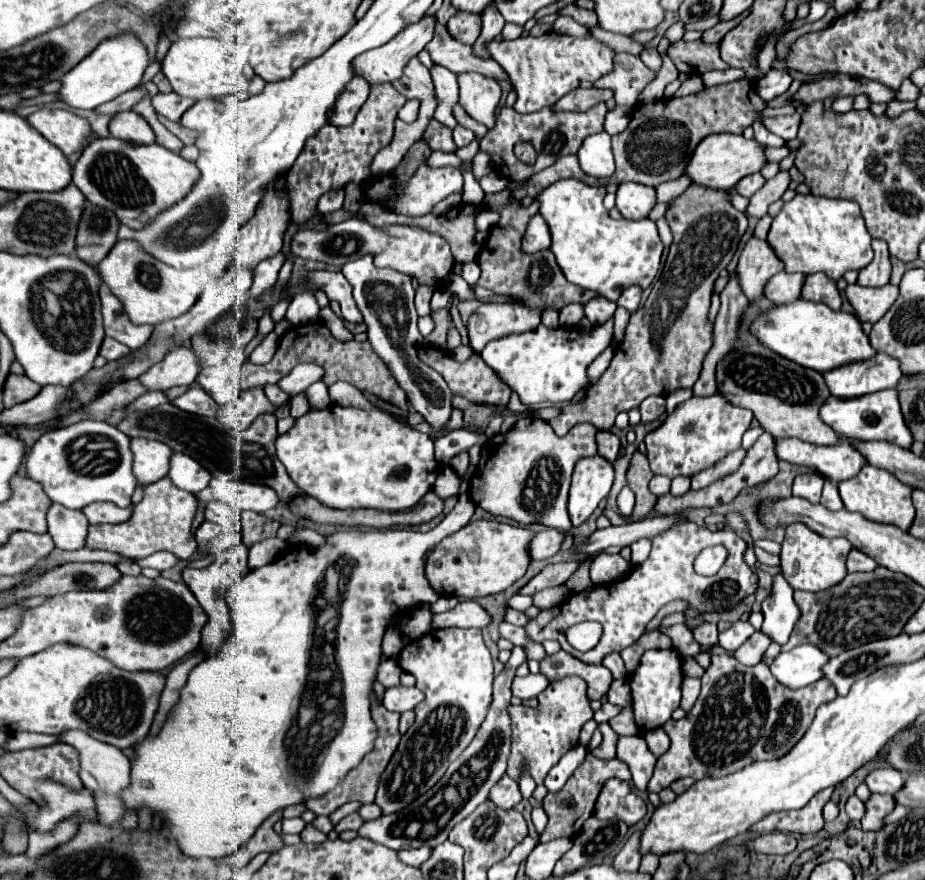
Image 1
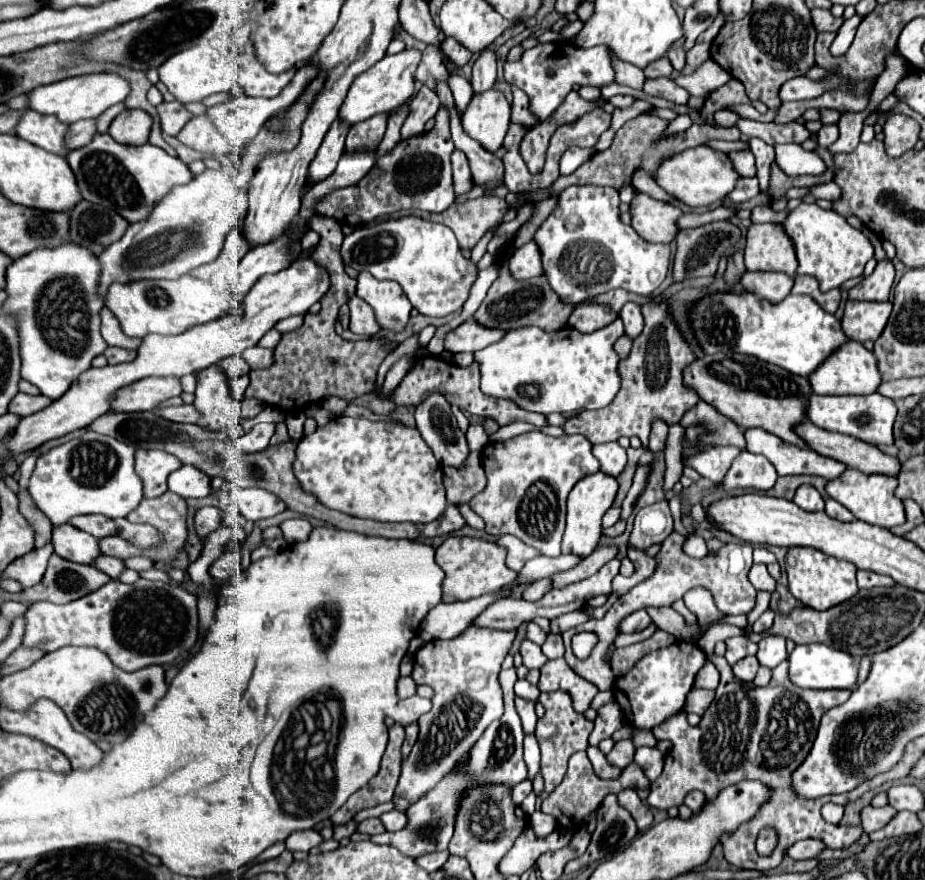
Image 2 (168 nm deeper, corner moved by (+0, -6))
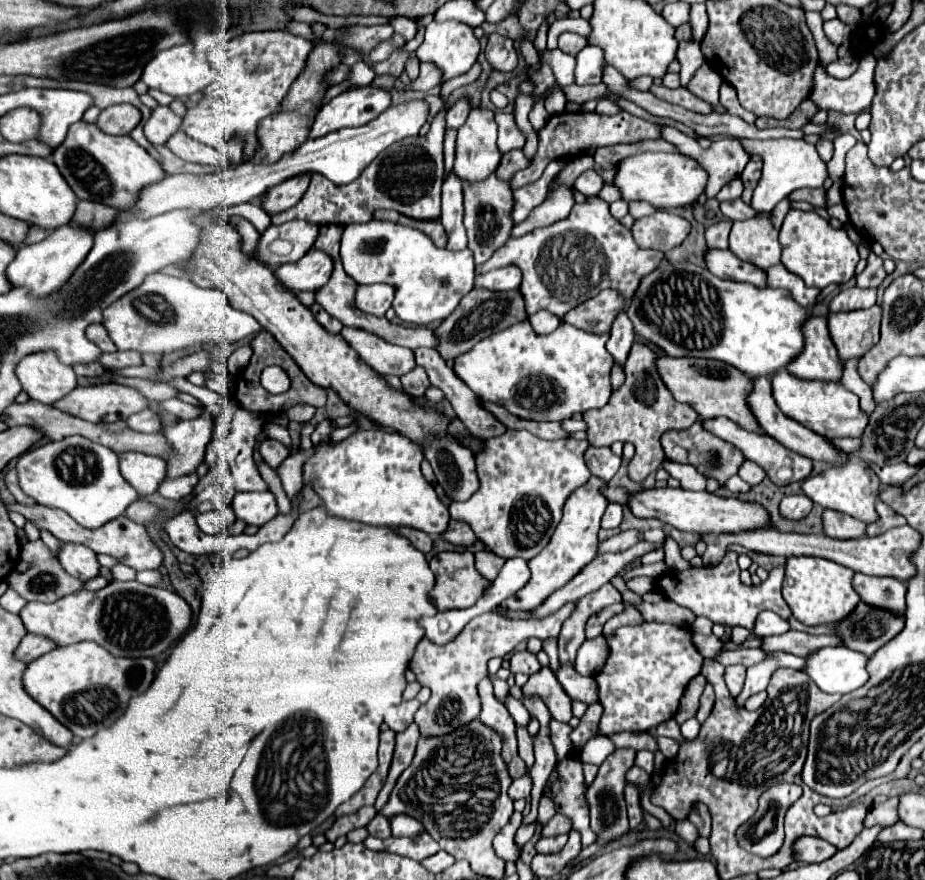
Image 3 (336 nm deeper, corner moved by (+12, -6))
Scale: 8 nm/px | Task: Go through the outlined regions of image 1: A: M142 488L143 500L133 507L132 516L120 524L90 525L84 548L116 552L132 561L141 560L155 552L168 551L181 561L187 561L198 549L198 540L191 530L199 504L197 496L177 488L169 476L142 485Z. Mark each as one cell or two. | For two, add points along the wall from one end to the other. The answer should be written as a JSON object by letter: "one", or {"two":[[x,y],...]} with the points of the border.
{"A":"one"}

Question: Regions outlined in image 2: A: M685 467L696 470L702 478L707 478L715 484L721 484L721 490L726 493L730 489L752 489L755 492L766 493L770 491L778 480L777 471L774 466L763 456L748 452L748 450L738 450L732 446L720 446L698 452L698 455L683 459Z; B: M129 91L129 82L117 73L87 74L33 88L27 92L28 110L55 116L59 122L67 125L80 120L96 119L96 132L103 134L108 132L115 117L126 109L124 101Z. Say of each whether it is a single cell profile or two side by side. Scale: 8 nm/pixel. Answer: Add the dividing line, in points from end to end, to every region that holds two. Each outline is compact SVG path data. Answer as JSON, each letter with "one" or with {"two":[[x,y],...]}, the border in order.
{"A":{"two":[[742,451],[731,462],[723,475],[721,483]]},"B":{"two":[[123,102],[120,101],[110,105],[95,118]]}}

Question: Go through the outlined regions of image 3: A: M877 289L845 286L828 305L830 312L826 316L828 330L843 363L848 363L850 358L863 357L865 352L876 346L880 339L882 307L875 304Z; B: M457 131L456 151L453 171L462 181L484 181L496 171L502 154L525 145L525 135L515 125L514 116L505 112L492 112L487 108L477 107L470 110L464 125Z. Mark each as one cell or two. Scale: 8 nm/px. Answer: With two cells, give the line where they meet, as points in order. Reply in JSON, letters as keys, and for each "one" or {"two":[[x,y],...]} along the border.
{"A":{"two":[[875,304],[869,307],[830,312]]},"B":{"two":[[495,112],[494,120],[497,125],[495,144],[501,154]]}}

